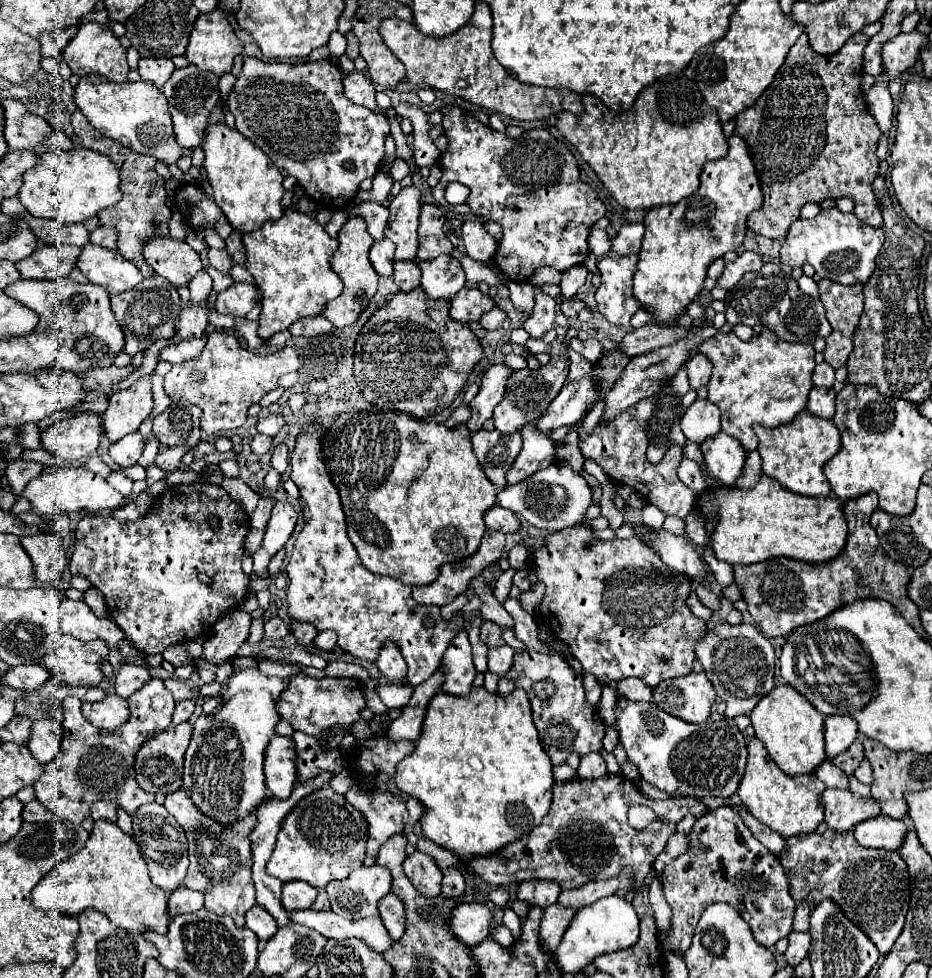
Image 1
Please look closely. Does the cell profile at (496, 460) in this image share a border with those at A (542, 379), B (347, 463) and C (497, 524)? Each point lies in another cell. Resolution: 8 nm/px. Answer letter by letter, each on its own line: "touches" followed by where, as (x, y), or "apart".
A: touches (506, 433)
B: touches (480, 464)
C: apart

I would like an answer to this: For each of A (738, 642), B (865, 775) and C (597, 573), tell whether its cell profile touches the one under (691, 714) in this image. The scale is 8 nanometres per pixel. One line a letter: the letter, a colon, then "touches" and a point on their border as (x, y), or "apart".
A: touches (711, 683)
B: apart
C: touches (673, 677)

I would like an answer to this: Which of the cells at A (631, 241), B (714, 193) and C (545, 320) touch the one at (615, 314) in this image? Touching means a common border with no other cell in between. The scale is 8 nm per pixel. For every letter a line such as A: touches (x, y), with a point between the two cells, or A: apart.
A: touches (627, 255)
B: touches (632, 284)
C: apart

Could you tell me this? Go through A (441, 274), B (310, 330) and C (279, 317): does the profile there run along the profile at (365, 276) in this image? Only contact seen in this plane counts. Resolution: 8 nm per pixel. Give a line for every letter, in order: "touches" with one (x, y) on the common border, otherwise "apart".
A: apart
B: touches (328, 319)
C: touches (336, 275)

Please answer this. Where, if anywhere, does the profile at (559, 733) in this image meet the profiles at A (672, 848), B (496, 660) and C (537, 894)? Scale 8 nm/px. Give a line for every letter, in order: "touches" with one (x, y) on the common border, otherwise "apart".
A: apart
B: touches (511, 666)
C: apart

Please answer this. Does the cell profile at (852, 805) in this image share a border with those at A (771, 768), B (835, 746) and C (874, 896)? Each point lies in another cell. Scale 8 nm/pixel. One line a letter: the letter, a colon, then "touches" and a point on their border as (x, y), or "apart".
A: touches (822, 803)
B: apart
C: touches (839, 831)

